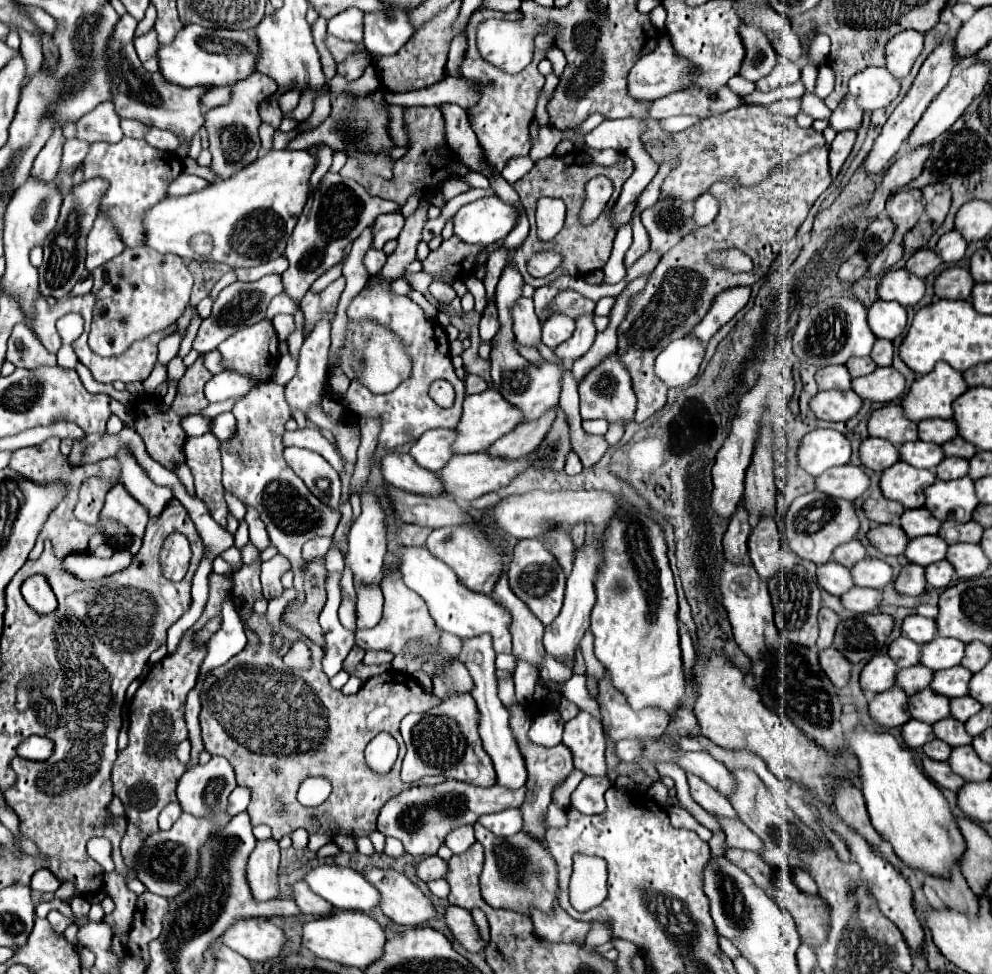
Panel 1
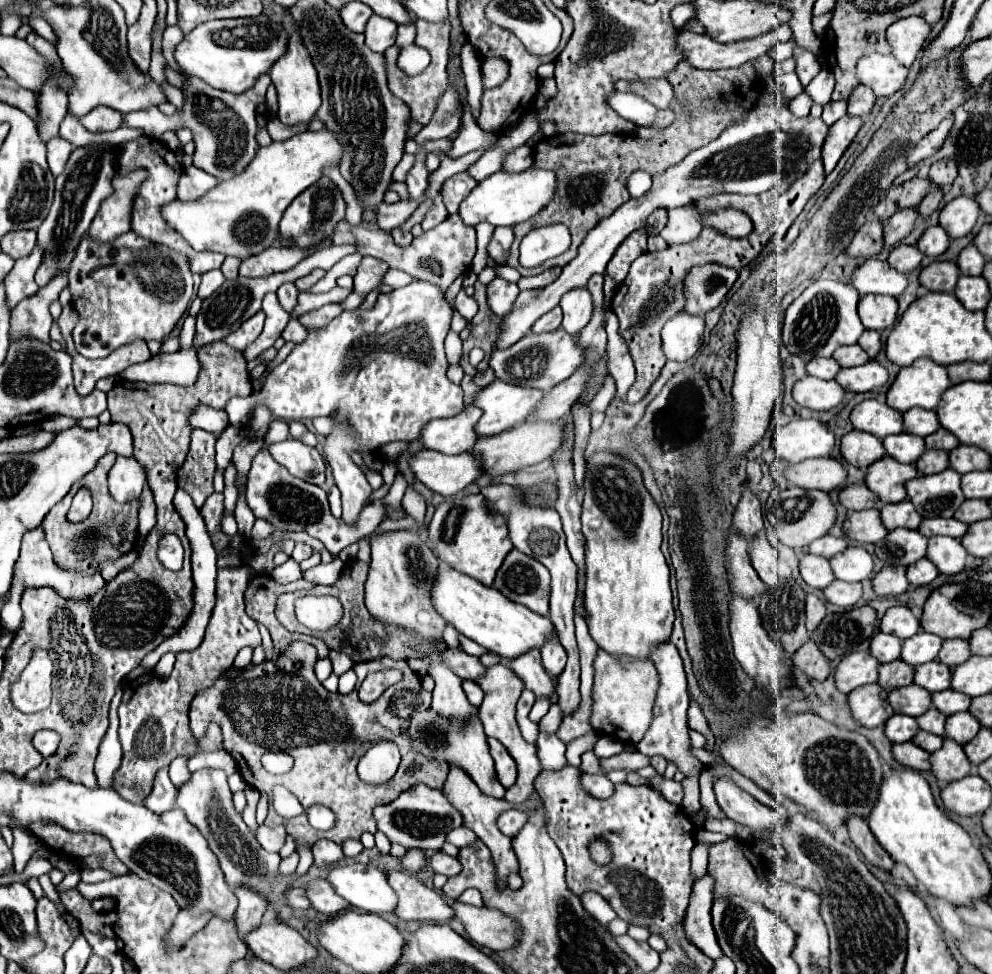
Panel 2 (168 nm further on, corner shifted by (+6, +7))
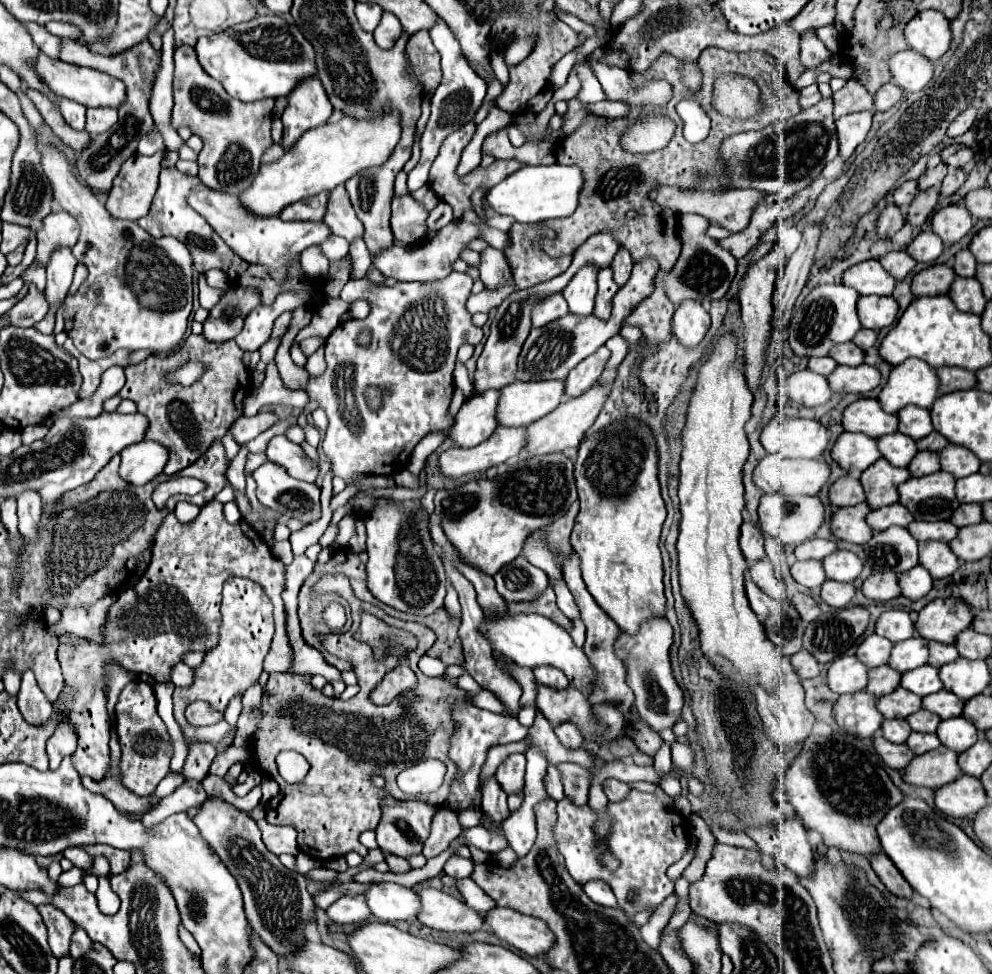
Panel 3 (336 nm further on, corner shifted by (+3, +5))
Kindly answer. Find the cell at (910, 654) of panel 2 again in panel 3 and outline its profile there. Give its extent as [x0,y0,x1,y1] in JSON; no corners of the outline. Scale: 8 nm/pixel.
[887,638,929,672]

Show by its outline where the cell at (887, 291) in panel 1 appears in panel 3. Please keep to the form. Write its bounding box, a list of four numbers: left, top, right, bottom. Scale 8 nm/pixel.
[843,260,895,296]

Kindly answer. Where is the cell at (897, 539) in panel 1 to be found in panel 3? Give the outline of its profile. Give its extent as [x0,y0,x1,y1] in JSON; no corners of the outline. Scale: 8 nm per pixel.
[831,502,873,544]

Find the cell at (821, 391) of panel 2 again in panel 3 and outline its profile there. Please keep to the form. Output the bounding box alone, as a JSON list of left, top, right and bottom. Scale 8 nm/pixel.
[785,370,831,406]

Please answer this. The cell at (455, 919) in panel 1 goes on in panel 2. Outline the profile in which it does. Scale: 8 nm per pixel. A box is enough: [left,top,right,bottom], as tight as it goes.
[452,902,516,950]

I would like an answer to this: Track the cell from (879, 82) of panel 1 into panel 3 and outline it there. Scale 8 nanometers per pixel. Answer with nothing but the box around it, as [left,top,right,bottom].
[889,50,933,92]

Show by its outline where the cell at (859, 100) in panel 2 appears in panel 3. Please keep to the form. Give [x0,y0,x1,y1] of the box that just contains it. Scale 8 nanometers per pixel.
[873,84,905,112]

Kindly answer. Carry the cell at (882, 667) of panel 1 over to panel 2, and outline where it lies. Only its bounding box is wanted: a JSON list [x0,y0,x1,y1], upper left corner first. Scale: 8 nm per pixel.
[836,652,880,694]

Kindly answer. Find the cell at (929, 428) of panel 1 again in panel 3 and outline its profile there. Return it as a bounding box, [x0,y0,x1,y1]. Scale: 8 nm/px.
[897,406,933,440]

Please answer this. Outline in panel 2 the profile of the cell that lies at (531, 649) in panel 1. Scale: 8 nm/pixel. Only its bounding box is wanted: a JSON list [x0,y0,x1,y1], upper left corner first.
[508,650,554,696]

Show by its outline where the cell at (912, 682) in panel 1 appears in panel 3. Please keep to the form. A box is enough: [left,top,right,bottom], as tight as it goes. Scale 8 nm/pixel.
[867,666,901,698]

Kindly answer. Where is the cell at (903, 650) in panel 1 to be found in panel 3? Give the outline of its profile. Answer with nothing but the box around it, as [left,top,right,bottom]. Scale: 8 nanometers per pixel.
[855,634,893,668]

